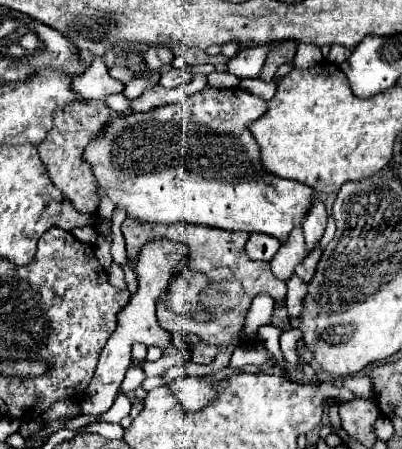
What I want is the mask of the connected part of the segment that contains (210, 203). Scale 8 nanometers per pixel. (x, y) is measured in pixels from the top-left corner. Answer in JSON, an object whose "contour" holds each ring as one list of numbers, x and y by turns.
{"contour":[[207,87,195,95,189,95,187,99,179,101,179,103,169,103,169,105,163,105,163,107,155,107,147,113,137,113,133,111,131,115,117,115,115,119,111,119,105,129,87,145,85,153,83,153,83,159,89,161,89,165,93,165,93,175,95,175,95,181,97,181,97,193,99,193,99,199,103,197,111,197,111,201,117,205,117,207,123,207,127,211,127,217,135,219,135,221,141,221,141,223,195,223,195,225,205,225,205,227,215,227,215,229,225,229,225,231,259,231,259,233,267,233,271,237,277,237,279,241,285,241,291,233,291,229,295,225,299,225,307,213,307,209,311,207,311,201,313,201,313,189,299,183,299,181,293,181,293,179,283,179,283,177,277,177,273,173,269,173,261,161,255,159,255,155,261,155,261,149,253,137,253,133,249,131,249,125,253,121,257,121,261,115,267,113,267,103,247,91,241,91,241,89,213,89,213,87]]}

